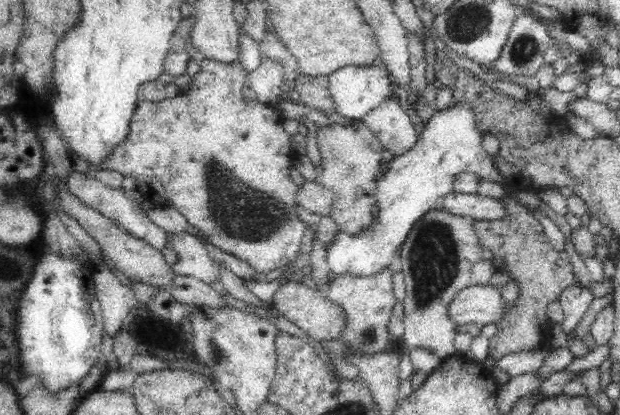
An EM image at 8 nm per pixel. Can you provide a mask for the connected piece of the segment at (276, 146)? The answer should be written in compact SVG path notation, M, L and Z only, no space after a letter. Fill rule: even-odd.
M205 58L200 64L200 70L191 77L191 81L187 86L187 90L175 97L166 97L165 100L153 103L149 101L139 100L135 106L135 112L132 113L129 122L127 138L121 144L117 144L112 149L111 156L107 160L103 160L99 166L90 166L86 164L88 169L94 173L99 169L113 170L124 177L133 177L136 180L136 192L138 192L141 202L144 204L152 204L156 206L173 206L183 216L191 226L195 226L199 233L207 237L211 244L215 247L229 253L233 256L247 262L259 275L265 276L271 271L286 266L295 260L297 252L301 246L301 238L307 225L297 216L296 192L299 186L295 184L290 177L290 166L296 160L296 156L290 145L291 136L283 129L284 118L272 106L261 104L257 100L252 101L243 97L243 91L246 88L246 76L248 72L240 64L235 62L232 64L219 63L217 60ZM183 111L195 111L195 116L183 116Z

